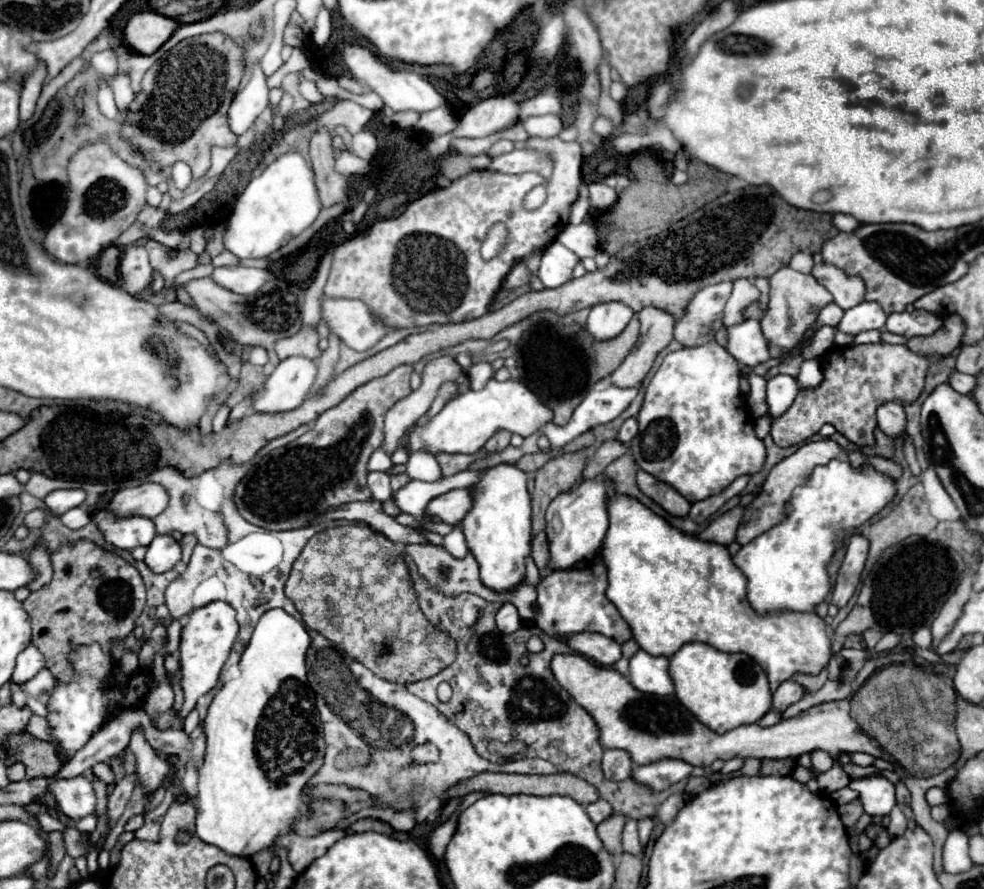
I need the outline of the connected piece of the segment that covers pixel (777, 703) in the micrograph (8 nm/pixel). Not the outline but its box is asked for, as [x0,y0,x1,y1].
[773,681,803,713]

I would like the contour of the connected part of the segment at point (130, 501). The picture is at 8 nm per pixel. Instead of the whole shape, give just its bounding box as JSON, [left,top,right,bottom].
[109,483,169,517]

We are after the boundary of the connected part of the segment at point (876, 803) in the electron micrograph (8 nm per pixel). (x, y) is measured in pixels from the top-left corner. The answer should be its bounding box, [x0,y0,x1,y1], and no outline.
[849,775,895,815]

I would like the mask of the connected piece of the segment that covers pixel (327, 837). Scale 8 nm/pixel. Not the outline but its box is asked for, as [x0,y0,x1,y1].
[279,831,343,873]

